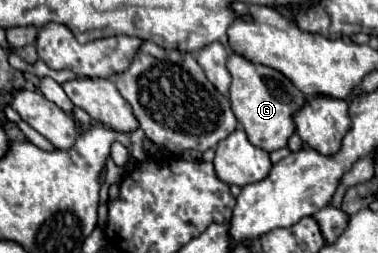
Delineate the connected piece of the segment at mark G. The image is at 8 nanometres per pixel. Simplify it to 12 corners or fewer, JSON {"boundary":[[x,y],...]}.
{"boundary":[[229,55],[231,109],[269,153],[307,97],[283,73]]}

